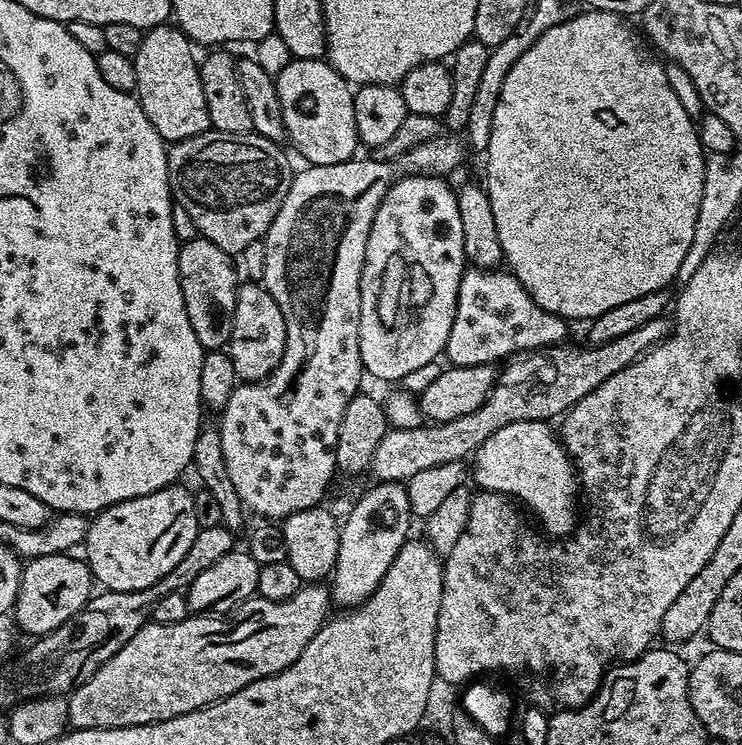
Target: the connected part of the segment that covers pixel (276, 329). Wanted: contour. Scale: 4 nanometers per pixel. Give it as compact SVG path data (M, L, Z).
M241 283L236 290L232 333L226 349L228 357L234 362L237 381L265 380L282 362L287 337L286 318L282 318L282 310L278 302L274 302L272 295L264 289L263 283Z

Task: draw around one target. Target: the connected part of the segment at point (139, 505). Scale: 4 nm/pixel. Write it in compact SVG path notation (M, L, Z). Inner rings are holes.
M174 483L154 494L111 504L89 519L88 537L82 548L88 551L88 569L101 589L141 592L154 586L182 562L200 527L198 518L194 518L194 495L180 487L179 483Z

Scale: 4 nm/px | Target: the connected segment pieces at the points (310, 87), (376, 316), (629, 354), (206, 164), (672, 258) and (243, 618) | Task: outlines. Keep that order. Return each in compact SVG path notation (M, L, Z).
M327 59L289 60L275 76L278 102L284 121L284 135L309 165L337 164L353 159L360 144L354 126L353 85L334 70Z
M401 175L382 198L382 202L374 214L370 226L370 238L366 242L366 258L362 266L362 282L360 283L362 306L360 307L360 325L358 326L360 353L365 373L369 377L377 376L380 380L400 380L403 376L412 376L419 368L426 367L436 355L439 357L450 338L450 326L454 326L454 310L458 302L458 286L466 271L466 261L462 246L462 224L458 219L456 194L453 185L448 185L448 182L447 179L439 176Z
M663 314L610 342L584 348L575 348L572 342L565 342L509 359L503 365L505 368L499 369L496 385L478 410L462 414L462 418L454 418L445 424L429 423L414 429L388 430L374 451L370 472L380 482L407 482L420 470L471 457L490 434L515 420L555 421L555 416L556 419L563 417L575 404L582 402L586 394L598 390L606 378L618 374L618 370L626 370L626 366L666 339L669 331L669 317Z
M209 130L194 138L177 140L168 148L168 185L173 201L190 214L203 239L214 242L214 246L223 252L241 254L250 242L263 240L290 190L294 168L288 165L288 156L282 148L279 143L253 131L226 134Z
M584 10L558 26L550 26L550 30L543 32L522 54L522 58L510 66L494 106L494 126L490 130L490 142L486 149L486 187L490 210L494 214L494 226L498 226L498 242L502 242L504 264L542 310L569 322L591 322L606 314L606 310L614 310L614 306L667 289L670 285L668 283L679 274L680 268L685 267L686 250L690 250L690 242L694 242L698 206L702 206L706 153L700 145L700 134L694 117L686 114L682 102L678 102L674 90L670 90L664 64L653 55L638 32L636 37L635 30L628 24L631 23L615 12Z
M312 582L301 586L291 600L253 598L235 605L230 614L192 614L177 624L146 623L90 679L81 680L73 687L66 700L68 724L73 729L153 724L224 700L230 694L250 686L250 682L278 674L293 664L298 654L306 650L310 638L314 638L314 634L318 634L320 627L329 619L328 608L329 589L323 583Z

